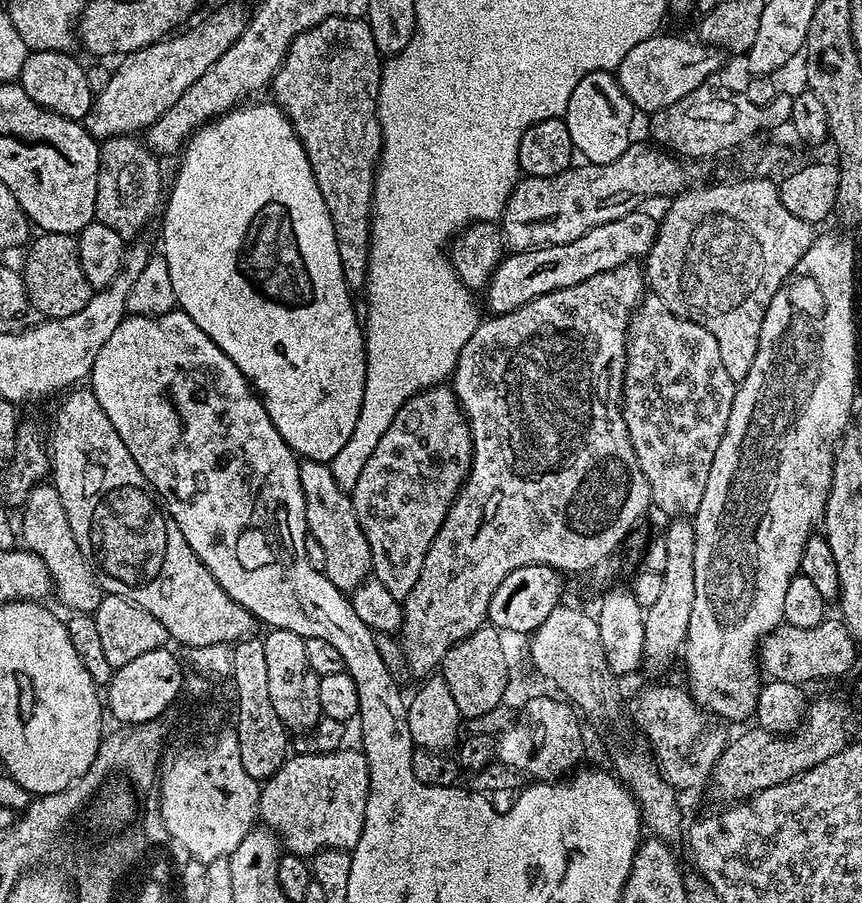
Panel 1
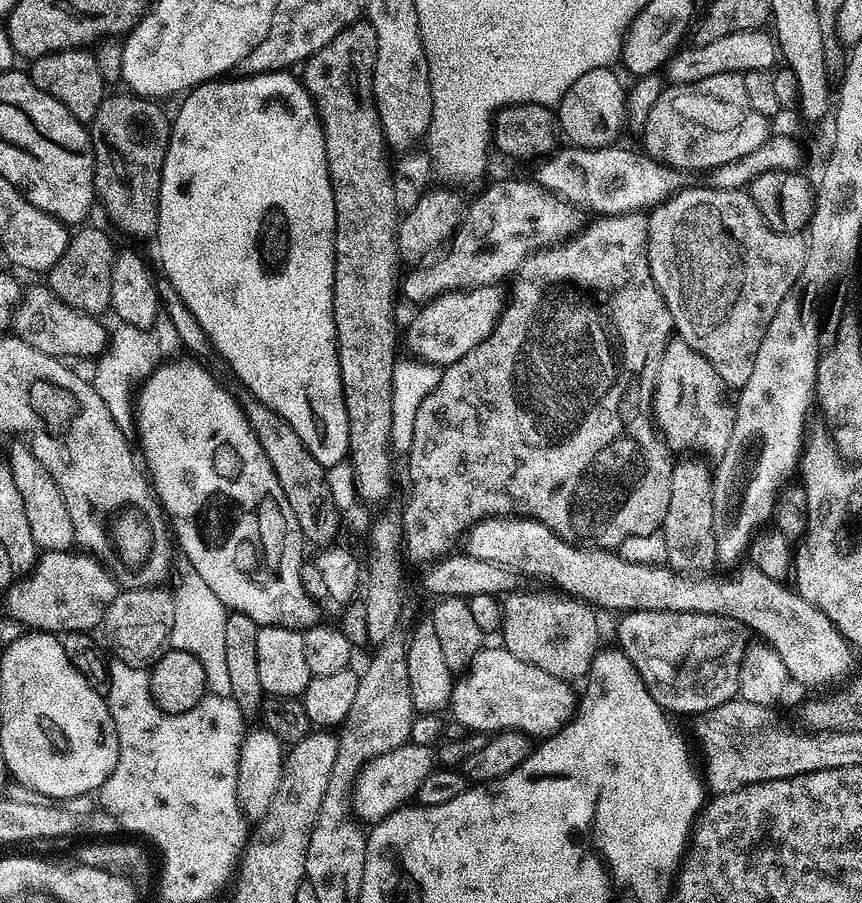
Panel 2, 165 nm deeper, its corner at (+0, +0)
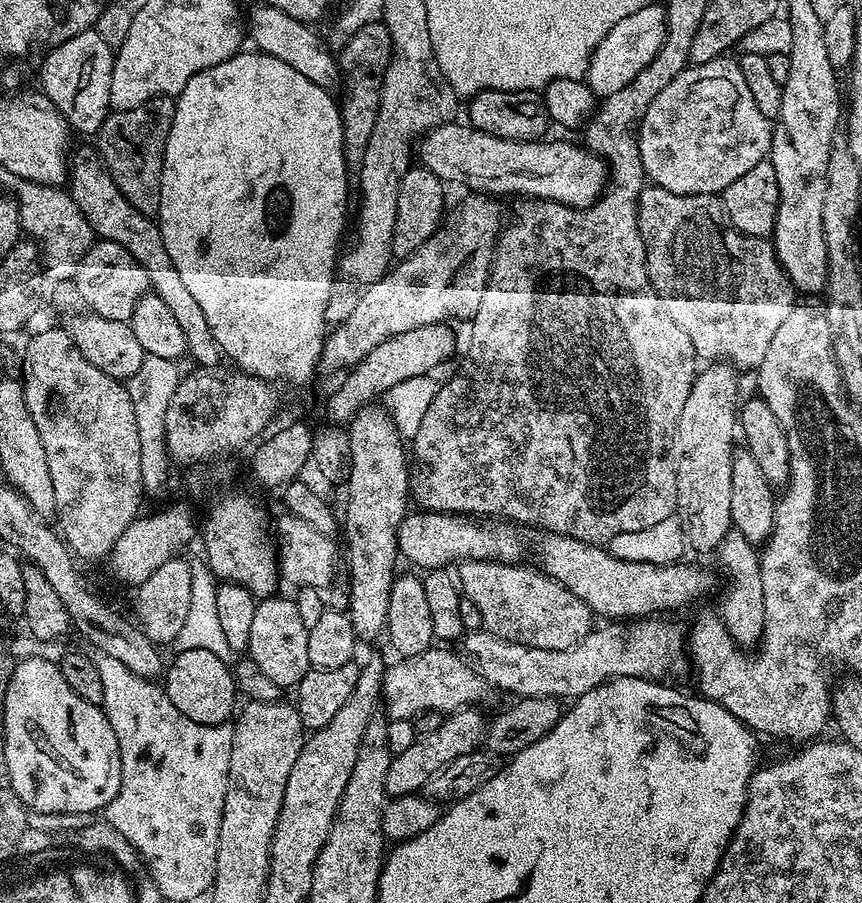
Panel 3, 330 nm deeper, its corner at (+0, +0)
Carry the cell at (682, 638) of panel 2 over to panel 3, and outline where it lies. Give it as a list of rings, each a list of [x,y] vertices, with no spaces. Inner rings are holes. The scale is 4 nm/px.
[[[659,619],[636,620],[629,623],[632,624],[629,628],[623,628],[620,622],[608,622],[605,628],[593,627],[582,642],[566,650],[531,648],[513,640],[503,640],[487,630],[469,631],[462,645],[469,652],[471,663],[493,689],[502,688],[513,692],[516,698],[529,700],[540,700],[544,696],[575,698],[614,676],[662,680],[666,673],[680,673],[687,662],[685,633],[683,636],[681,628],[672,622],[656,620]]]

